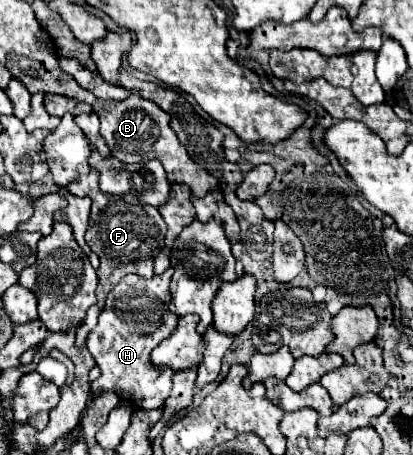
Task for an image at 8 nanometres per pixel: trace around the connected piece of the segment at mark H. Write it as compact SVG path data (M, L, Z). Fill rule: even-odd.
M171 267L151 279L127 275L109 291L99 323L87 337L87 349L101 369L101 377L91 383L93 393L99 393L99 389L111 389L119 397L125 397L135 407L143 409L159 409L167 399L173 371L157 369L149 355L177 327L177 315L169 311L171 275Z

